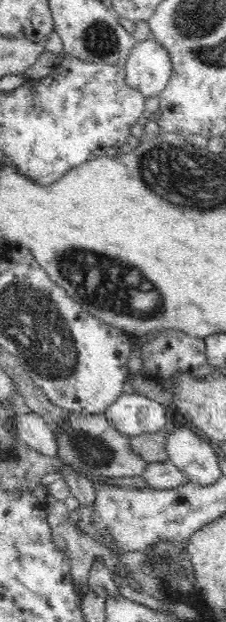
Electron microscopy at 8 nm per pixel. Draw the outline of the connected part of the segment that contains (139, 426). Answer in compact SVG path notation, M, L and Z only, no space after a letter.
M123 393L104 414L114 429L133 438L162 431L167 425L165 413L164 405L145 395Z

